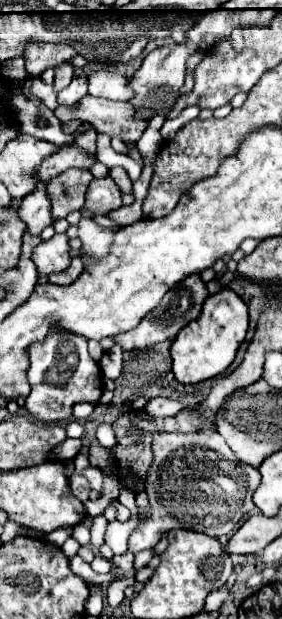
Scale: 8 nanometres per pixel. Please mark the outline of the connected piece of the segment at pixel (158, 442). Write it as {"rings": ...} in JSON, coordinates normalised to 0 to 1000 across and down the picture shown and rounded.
{"rings":[[[748,695],[691,701],[550,701],[543,704],[543,753],[521,766],[514,795],[528,805],[613,805],[613,830],[560,808],[528,808],[535,834],[493,840],[486,856],[457,866],[457,889],[493,892],[543,885],[578,859],[677,853],[741,866],[819,866],[855,840],[904,827],[890,811],[897,792],[918,785],[926,769],[911,756],[848,750],[805,714]]]}

